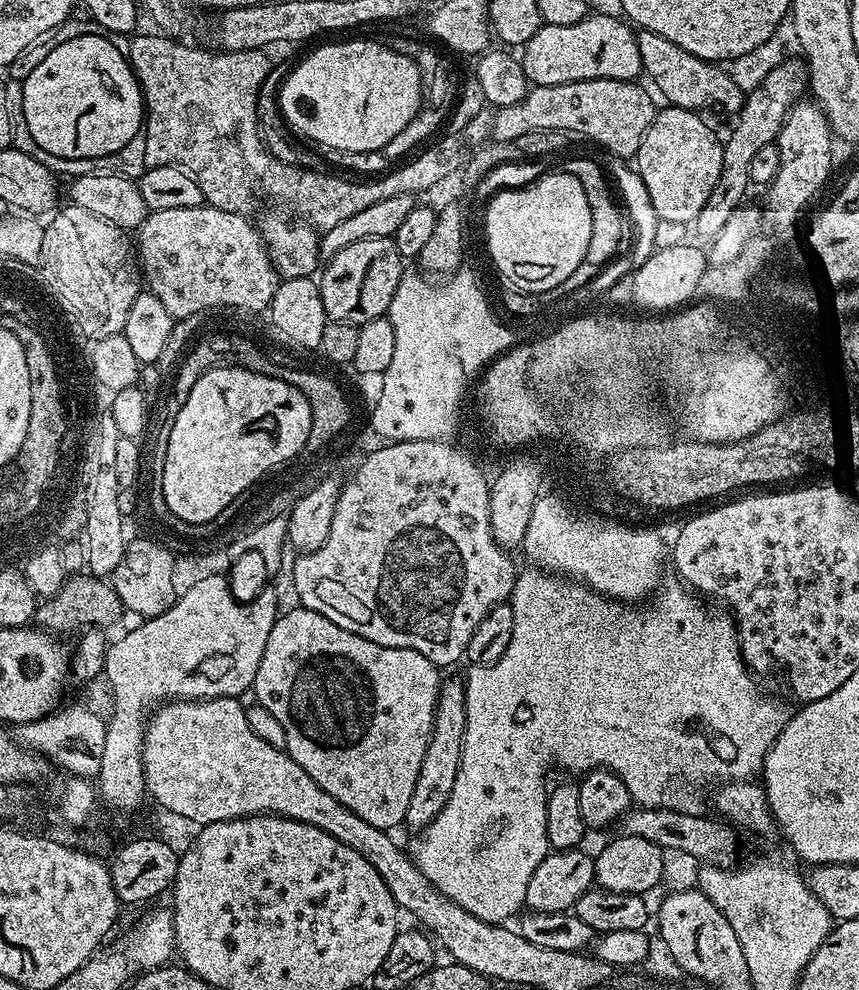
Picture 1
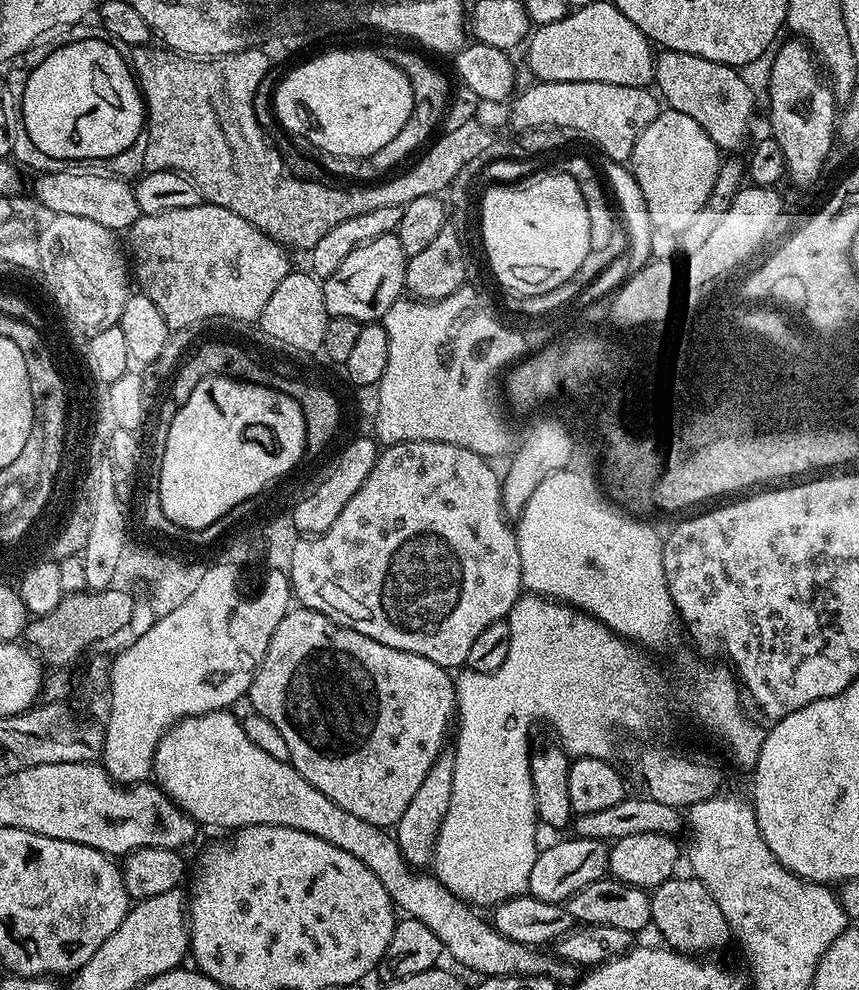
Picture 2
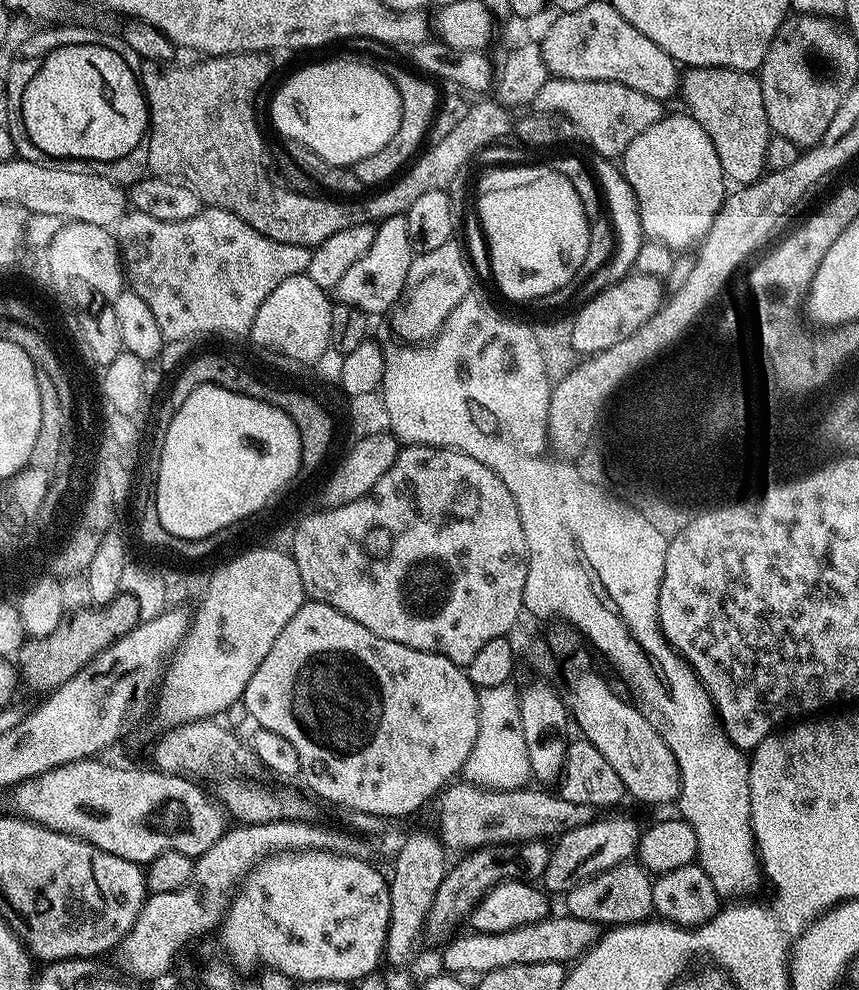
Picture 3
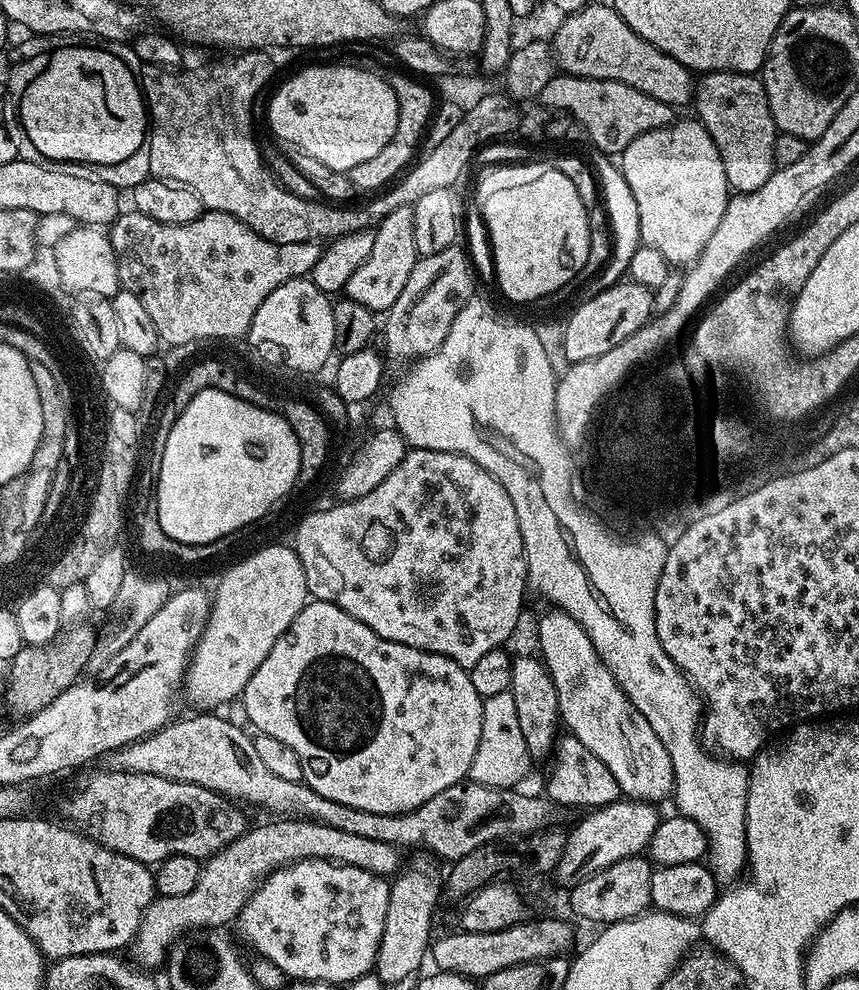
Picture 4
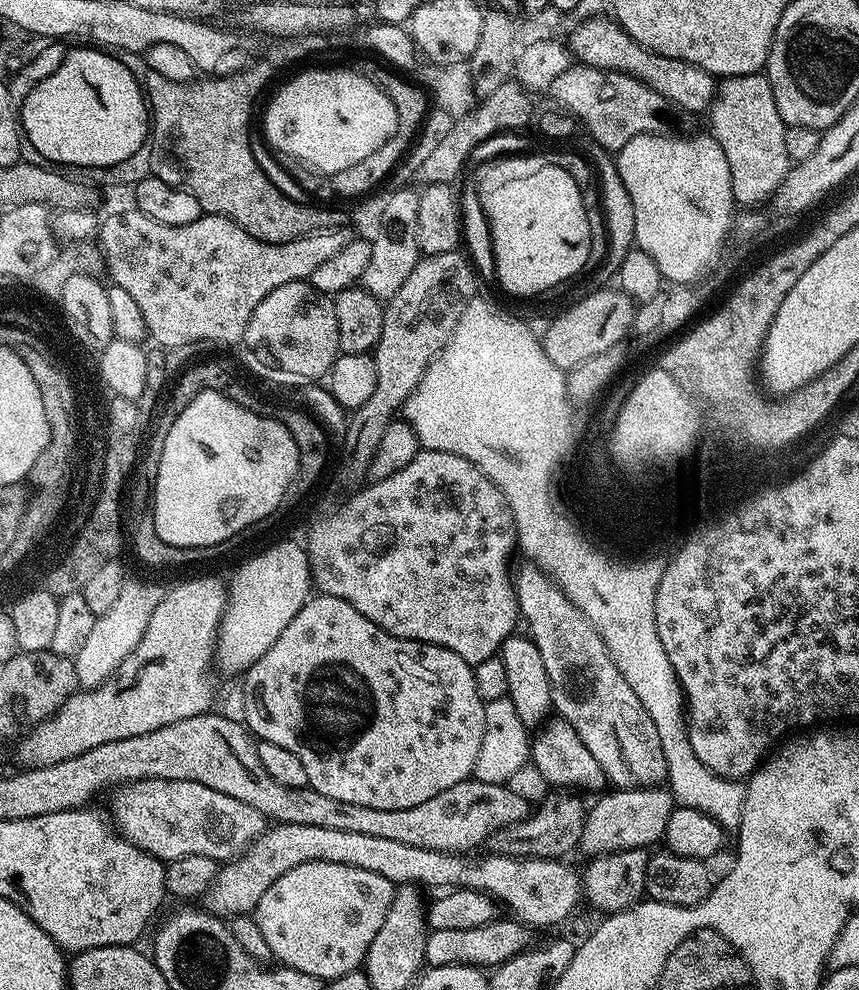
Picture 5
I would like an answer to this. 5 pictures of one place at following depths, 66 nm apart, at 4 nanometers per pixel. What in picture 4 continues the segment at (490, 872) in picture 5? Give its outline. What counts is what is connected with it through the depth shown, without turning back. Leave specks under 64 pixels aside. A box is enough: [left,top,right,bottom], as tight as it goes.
[130,818,401,970]

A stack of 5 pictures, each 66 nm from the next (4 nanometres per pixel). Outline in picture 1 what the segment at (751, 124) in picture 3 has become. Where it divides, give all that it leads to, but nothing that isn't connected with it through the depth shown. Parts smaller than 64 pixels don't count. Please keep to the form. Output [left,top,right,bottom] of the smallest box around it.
[636,30,745,114]

